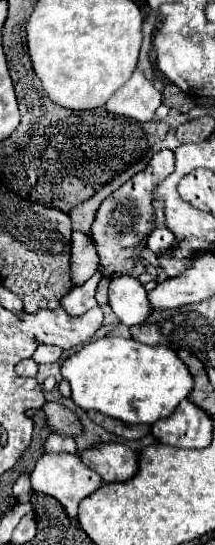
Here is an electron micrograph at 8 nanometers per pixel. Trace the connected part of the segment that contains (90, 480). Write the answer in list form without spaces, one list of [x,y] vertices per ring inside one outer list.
[[[68,453],[42,455],[38,459],[38,463],[36,463],[30,479],[32,479],[32,489],[36,493],[46,493],[46,495],[52,495],[54,499],[58,499],[72,521],[78,521],[78,503],[84,497],[92,495],[102,485],[102,477],[96,471],[92,471],[90,467],[86,467],[80,461],[78,455],[68,455]]]

